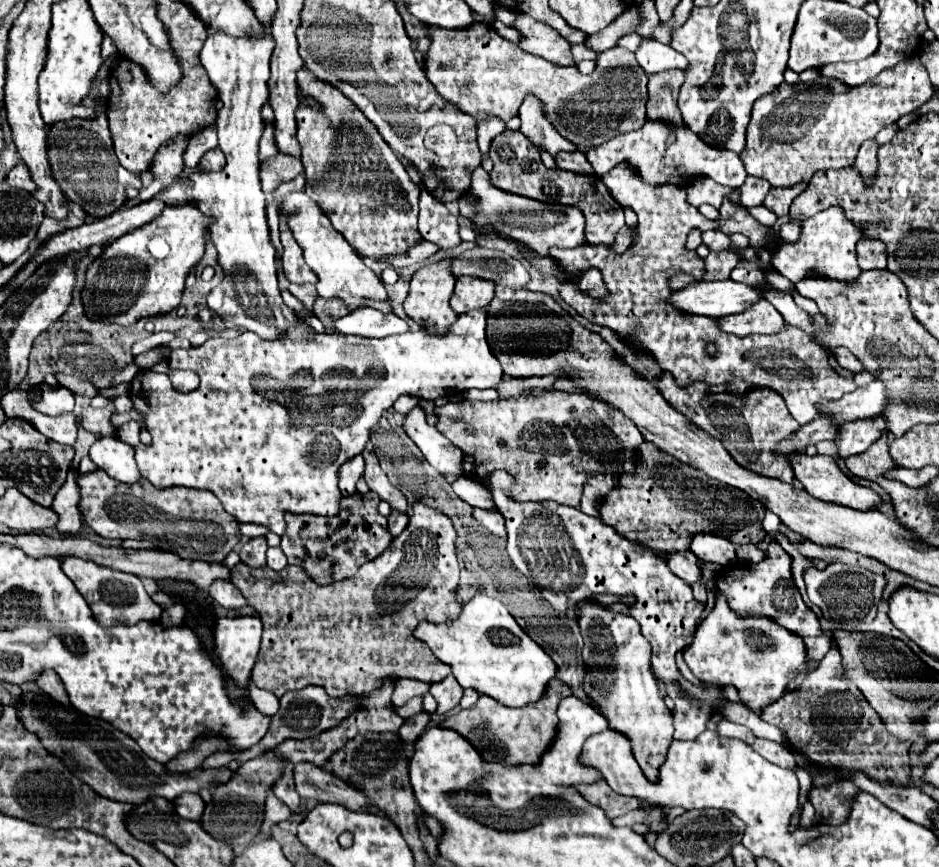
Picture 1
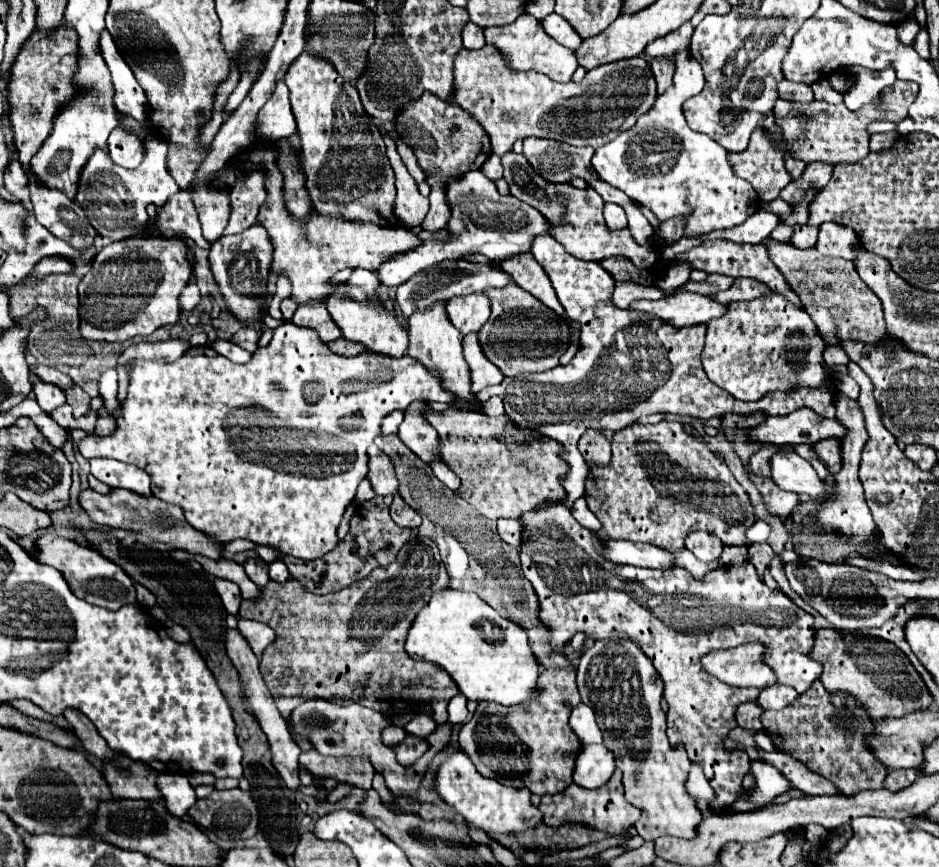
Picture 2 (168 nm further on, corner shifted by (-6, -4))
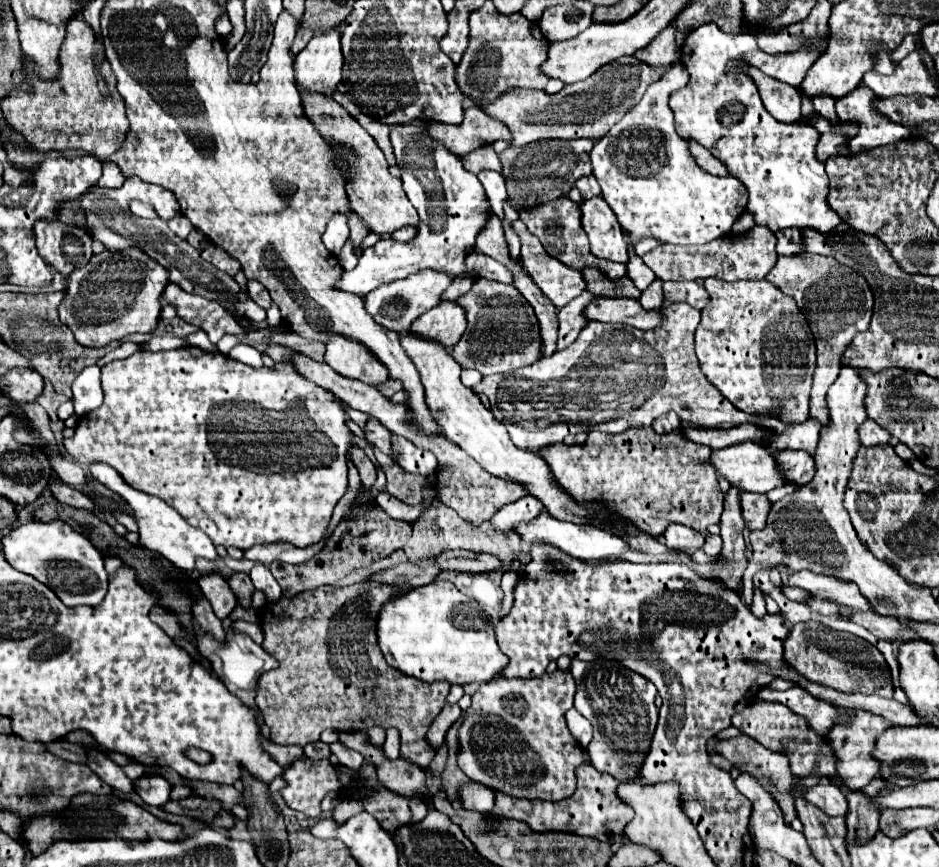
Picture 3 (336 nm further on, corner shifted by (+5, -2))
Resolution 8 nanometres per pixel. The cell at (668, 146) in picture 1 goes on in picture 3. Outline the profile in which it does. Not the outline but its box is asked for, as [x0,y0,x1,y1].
[589,64,747,244]

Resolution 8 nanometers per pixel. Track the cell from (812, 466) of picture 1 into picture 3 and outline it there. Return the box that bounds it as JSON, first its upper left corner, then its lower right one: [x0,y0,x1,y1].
[711,442,787,492]

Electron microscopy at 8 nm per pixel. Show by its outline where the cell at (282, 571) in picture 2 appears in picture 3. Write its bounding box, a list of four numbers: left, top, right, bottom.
[249,564,281,602]

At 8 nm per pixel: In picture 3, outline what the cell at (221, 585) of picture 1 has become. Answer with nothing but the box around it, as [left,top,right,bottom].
[199,574,237,618]

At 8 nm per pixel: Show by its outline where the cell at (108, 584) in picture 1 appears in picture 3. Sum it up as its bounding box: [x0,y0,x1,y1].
[3,522,109,606]

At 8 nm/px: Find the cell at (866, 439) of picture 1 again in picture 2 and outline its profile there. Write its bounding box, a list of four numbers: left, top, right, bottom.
[812,438,840,474]

